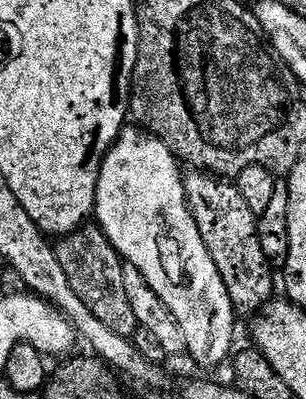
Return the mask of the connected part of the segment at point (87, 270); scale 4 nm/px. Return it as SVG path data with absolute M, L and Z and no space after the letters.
M83 226L78 231L61 237L57 241L56 251L60 266L64 266L64 272L68 274L68 280L72 282L76 294L80 294L84 306L88 306L88 310L92 310L92 314L96 314L96 318L100 318L104 326L116 330L116 334L133 337L134 331L139 331L140 325L132 310L132 302L128 302L127 269L102 229L97 226Z

